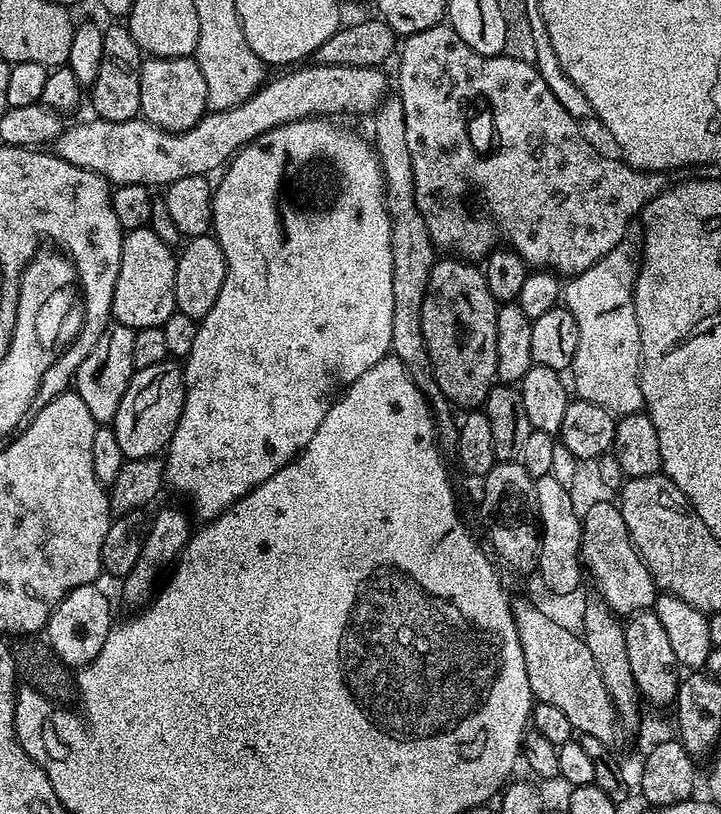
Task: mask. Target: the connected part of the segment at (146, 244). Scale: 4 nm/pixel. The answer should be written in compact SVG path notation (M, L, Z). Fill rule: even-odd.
M151 226L134 228L124 233L122 258L118 266L118 282L114 282L112 320L134 329L159 328L177 312L174 278L176 277L177 253Z

